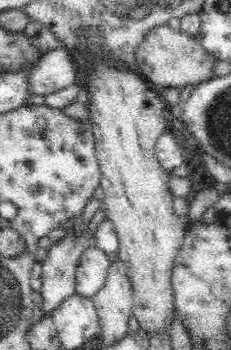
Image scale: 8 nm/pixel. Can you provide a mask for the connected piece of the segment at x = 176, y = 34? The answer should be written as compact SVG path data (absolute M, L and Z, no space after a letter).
M162 24L150 30L136 47L136 69L154 88L179 88L185 93L200 81L214 76L212 66L215 58L202 48L202 45L187 33L172 30L169 24Z

